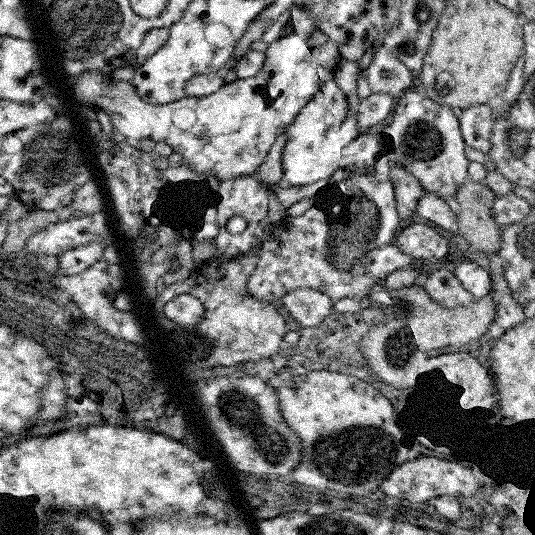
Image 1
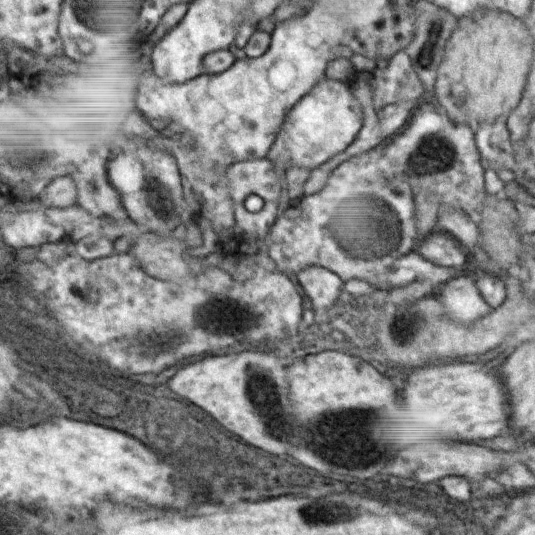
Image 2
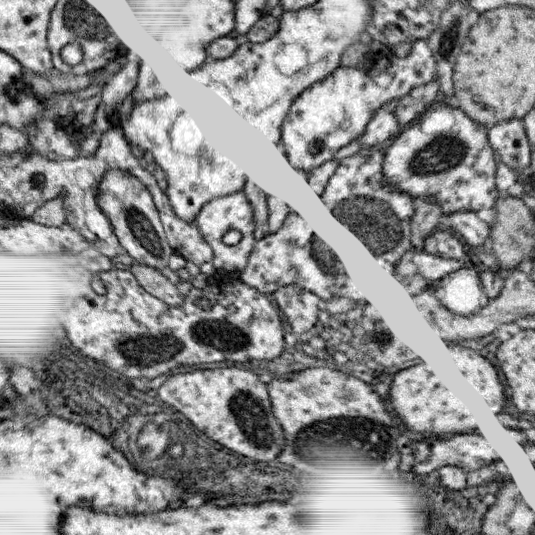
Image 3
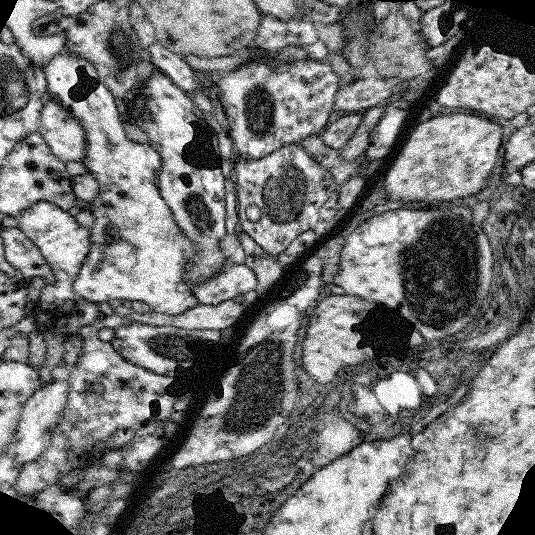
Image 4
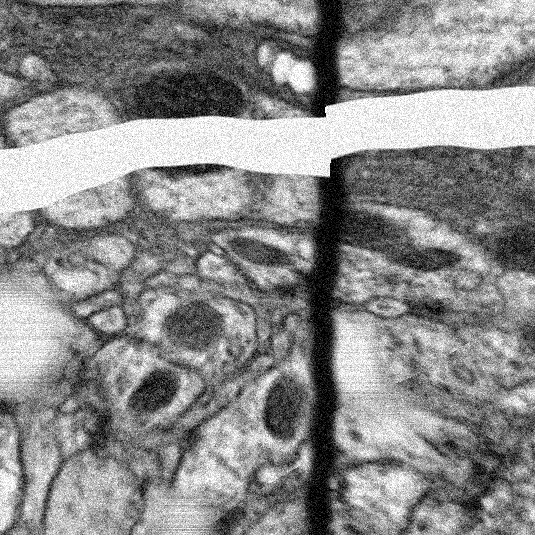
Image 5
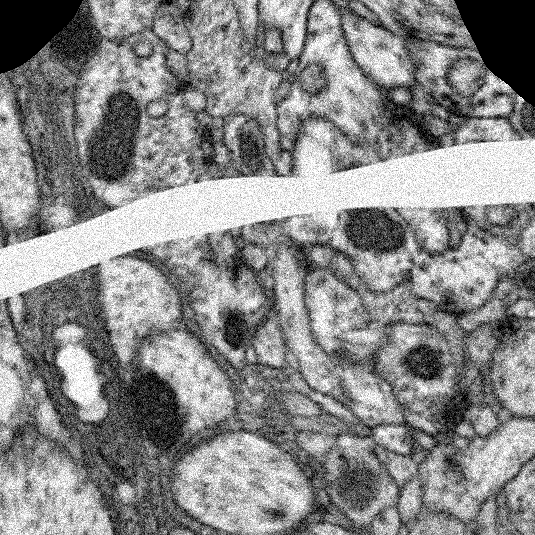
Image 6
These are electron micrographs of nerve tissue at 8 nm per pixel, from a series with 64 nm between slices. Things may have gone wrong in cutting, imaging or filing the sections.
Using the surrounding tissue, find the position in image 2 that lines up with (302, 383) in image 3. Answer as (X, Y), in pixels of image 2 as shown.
(317, 367)

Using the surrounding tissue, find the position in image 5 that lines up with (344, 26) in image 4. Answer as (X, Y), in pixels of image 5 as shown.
(33, 402)

